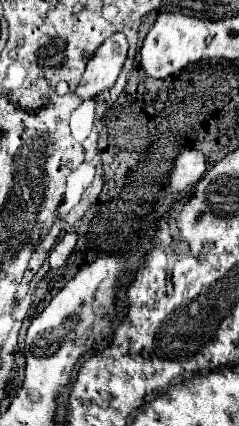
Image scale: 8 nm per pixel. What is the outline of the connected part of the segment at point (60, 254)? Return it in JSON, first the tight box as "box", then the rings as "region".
{"box":[49,232,77,268],"region":[[[75,232],[65,234],[63,240],[57,242],[57,246],[53,248],[53,252],[49,254],[49,264],[51,264],[51,268],[59,268],[59,266],[63,266],[63,264],[67,262],[71,250],[75,248],[75,242],[77,242],[77,234],[75,234]]]}

